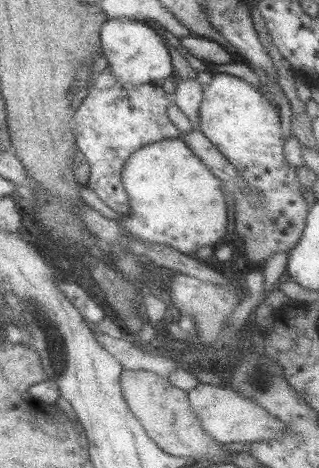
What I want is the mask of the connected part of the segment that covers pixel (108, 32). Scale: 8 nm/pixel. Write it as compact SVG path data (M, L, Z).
M111 19L101 26L100 48L108 63L108 70L119 83L141 85L159 79L174 78L174 71L166 45L160 36L146 23L125 19Z

